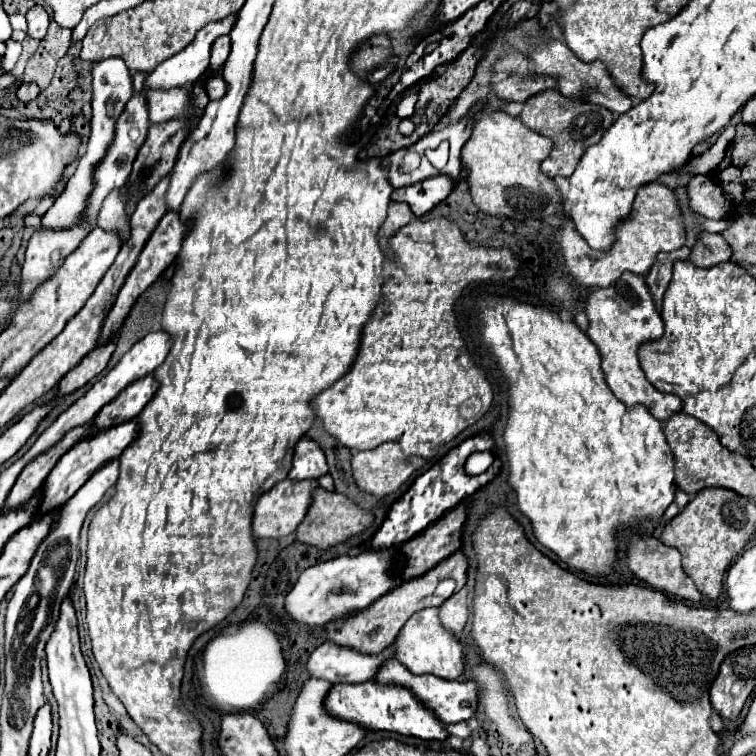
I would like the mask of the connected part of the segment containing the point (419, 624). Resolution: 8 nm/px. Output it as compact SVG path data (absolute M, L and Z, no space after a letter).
M425 608L411 616L391 644L393 656L413 674L435 674L445 680L457 680L463 674L463 646L439 622L439 608Z

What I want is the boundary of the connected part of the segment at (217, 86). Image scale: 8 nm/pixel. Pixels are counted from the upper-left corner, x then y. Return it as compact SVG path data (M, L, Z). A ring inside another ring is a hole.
M215 74L215 76L207 78L203 88L207 90L207 96L209 96L209 100L219 100L219 98L225 94L225 82L223 82L223 78L221 78L219 74Z

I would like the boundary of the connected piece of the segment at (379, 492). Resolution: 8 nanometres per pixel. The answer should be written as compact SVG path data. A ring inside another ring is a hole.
M383 442L375 450L357 452L351 458L355 484L377 498L395 492L423 464L423 458L403 456L397 442Z

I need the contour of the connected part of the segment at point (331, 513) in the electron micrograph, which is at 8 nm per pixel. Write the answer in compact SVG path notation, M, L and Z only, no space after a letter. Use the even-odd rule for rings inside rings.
M323 488L315 490L315 498L311 500L311 506L307 510L307 518L297 526L295 534L297 540L303 544L311 544L317 548L329 548L343 540L347 540L353 534L363 532L367 526L371 526L371 518L367 518L367 512L361 510L353 500L349 500L343 494L327 492Z

